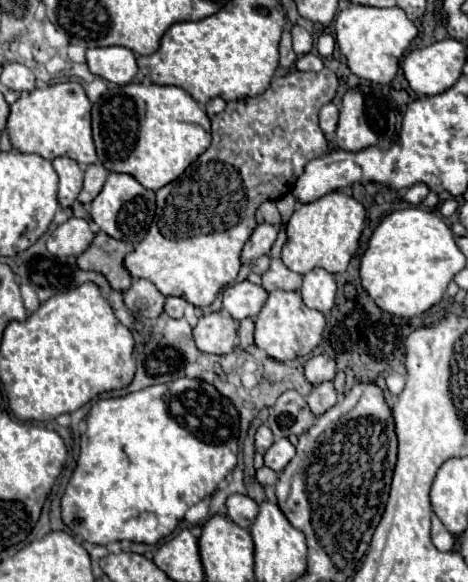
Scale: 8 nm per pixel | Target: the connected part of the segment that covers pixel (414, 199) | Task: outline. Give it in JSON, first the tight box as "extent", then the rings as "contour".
{"extent":[404,185,430,205],"contour":[[[412,185],[412,187],[406,191],[404,199],[406,199],[408,203],[412,203],[412,205],[420,205],[428,193],[430,193],[428,185]]]}

